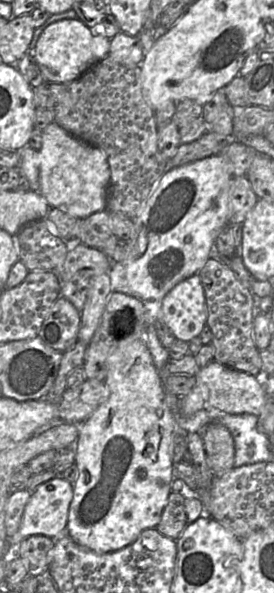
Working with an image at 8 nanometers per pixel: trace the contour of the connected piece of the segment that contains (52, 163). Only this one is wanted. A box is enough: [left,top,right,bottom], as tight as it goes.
[39,122,110,219]

